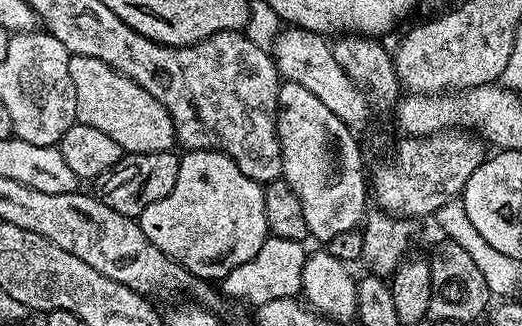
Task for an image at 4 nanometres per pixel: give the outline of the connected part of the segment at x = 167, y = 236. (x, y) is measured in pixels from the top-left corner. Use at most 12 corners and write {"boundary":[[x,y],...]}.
{"boundary":[[186,150],[137,219],[191,274],[221,280],[270,234],[263,183]]}

